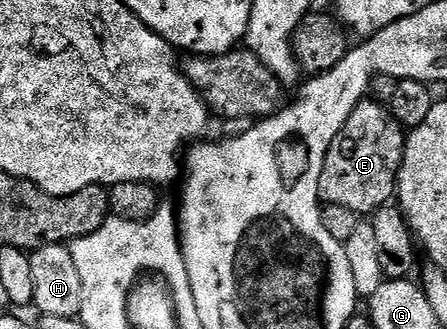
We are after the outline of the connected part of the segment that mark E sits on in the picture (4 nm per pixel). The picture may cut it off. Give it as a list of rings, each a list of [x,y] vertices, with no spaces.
[[[365,98],[361,104],[354,106],[354,114],[350,114],[350,118],[346,118],[346,126],[338,130],[338,138],[330,142],[330,150],[318,178],[321,205],[346,206],[346,210],[354,210],[358,214],[371,214],[385,207],[391,201],[388,199],[396,196],[396,179],[400,177],[406,132],[385,105],[383,108],[378,101],[372,99]]]

